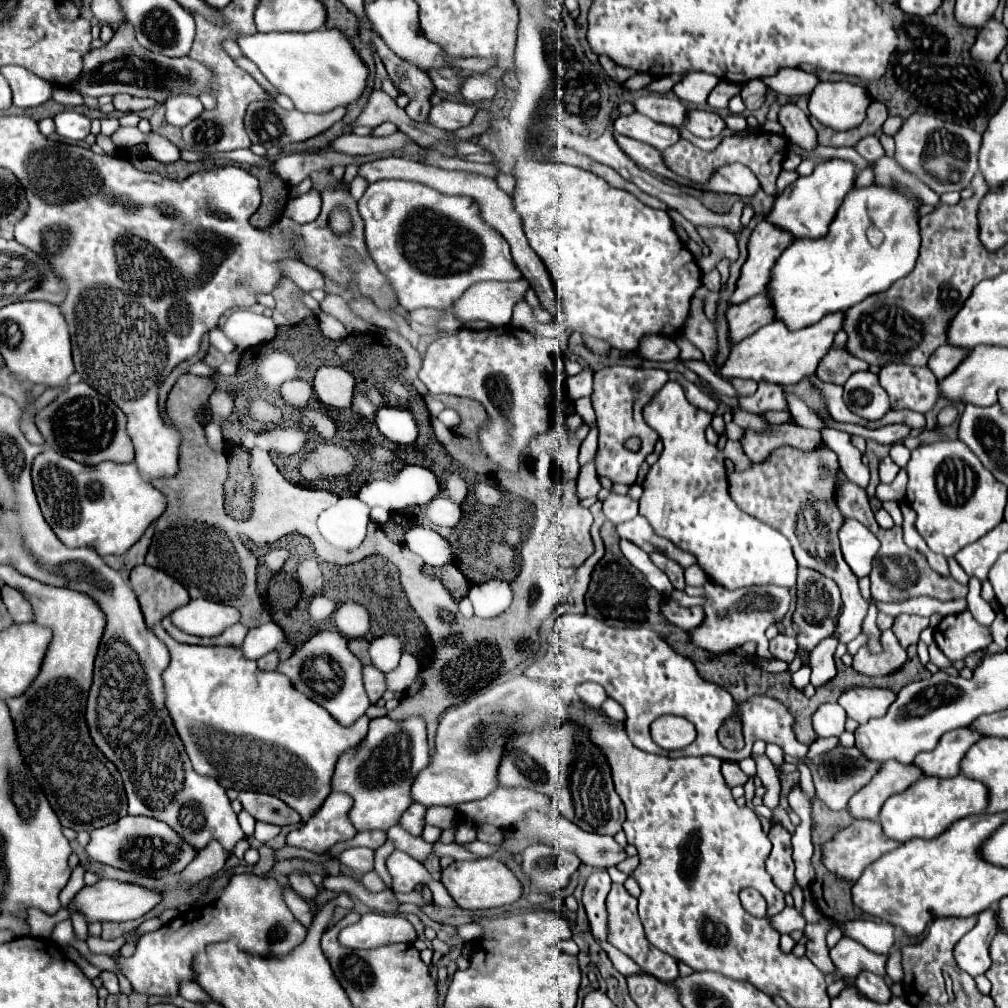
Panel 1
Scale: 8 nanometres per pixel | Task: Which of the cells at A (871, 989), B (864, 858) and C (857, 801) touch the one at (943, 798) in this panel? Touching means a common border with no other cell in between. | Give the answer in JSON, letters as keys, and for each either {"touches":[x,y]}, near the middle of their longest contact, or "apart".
{"A":"apart","B":{"touches":[886,835]},"C":{"touches":[894,794]}}

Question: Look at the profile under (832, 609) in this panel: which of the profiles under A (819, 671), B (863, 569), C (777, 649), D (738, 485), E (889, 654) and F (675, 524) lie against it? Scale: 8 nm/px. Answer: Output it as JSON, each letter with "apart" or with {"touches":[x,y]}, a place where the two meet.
{"A":{"touches":[815,647]},"B":"apart","C":{"touches":[796,644]},"D":{"touches":[837,587]},"E":"apart","F":{"touches":[796,577]}}

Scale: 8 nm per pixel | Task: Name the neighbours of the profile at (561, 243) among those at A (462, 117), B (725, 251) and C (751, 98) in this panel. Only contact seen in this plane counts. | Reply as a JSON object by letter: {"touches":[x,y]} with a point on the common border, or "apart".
{"A":"apart","B":{"touches":[699,267]},"C":"apart"}

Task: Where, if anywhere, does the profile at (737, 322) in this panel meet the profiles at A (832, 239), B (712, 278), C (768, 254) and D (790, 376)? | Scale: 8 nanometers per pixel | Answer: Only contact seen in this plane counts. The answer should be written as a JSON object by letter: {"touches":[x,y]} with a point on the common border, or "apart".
{"A":{"touches":[771,305]},"B":"apart","C":{"touches":[748,299]},"D":{"touches":[752,333]}}

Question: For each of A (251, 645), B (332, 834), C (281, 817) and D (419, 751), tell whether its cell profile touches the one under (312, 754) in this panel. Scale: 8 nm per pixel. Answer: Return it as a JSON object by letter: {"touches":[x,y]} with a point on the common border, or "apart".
{"A":{"touches":[246,657]},"B":{"touches":[318,809]},"C":{"touches":[275,797]},"D":{"touches":[348,751]}}

